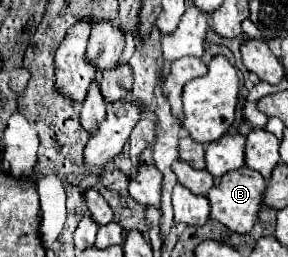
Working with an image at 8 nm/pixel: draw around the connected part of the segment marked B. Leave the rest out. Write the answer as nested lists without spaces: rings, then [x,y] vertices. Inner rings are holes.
[[[246,165],[222,175],[222,179],[208,193],[210,219],[226,225],[232,233],[248,233],[258,223],[258,209],[262,207],[264,189],[266,189],[264,177]]]

